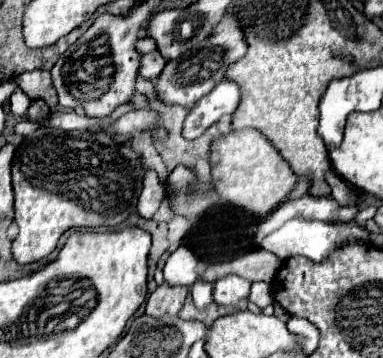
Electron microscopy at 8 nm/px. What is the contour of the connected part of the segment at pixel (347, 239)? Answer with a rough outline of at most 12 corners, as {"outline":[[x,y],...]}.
{"outline":[[292,219],[260,241],[280,261],[316,263],[334,247],[366,243],[358,223]]}

